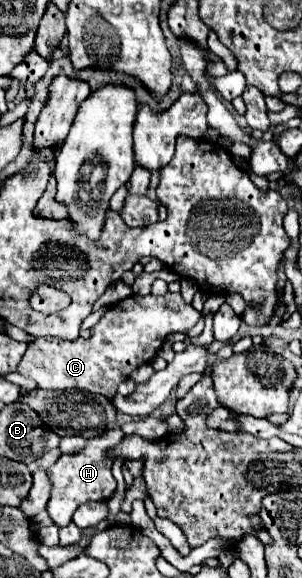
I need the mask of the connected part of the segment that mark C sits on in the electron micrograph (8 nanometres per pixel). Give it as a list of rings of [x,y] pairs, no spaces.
[[[180,293],[148,294],[146,297],[130,295],[108,307],[98,325],[90,329],[88,339],[80,337],[76,341],[64,341],[30,337],[32,341],[18,365],[18,373],[32,379],[38,389],[82,389],[114,399],[118,385],[126,381],[132,371],[146,365],[170,333],[190,331],[198,317],[200,313],[188,305]]]

